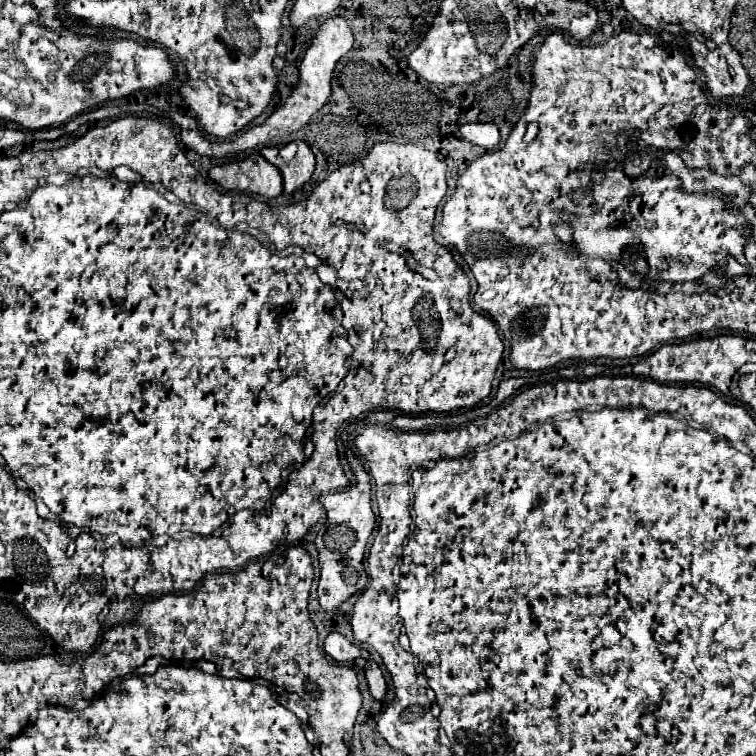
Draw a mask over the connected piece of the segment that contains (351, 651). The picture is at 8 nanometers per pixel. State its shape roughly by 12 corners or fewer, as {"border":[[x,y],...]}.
{"border":[[340,632],[328,634],[324,650],[338,662],[370,658],[366,648]]}

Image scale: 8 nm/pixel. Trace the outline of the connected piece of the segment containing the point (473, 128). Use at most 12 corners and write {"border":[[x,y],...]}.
{"border":[[472,122],[460,134],[476,146],[492,150],[500,142],[494,124]]}

